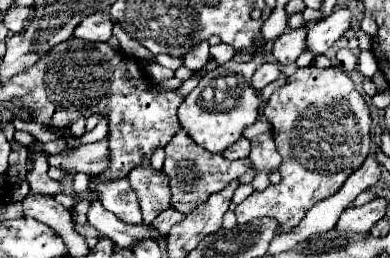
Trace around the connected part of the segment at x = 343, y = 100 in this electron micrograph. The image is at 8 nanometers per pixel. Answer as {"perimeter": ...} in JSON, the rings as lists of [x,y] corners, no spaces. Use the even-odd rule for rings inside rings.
{"perimeter":[[[310,64],[298,68],[288,76],[286,84],[270,96],[264,106],[264,116],[272,124],[276,150],[282,156],[282,182],[268,186],[264,192],[252,192],[234,214],[240,226],[254,218],[272,216],[280,222],[280,230],[286,232],[294,228],[316,202],[336,194],[346,178],[366,160],[370,152],[370,106],[356,92],[354,82],[344,70]]]}

